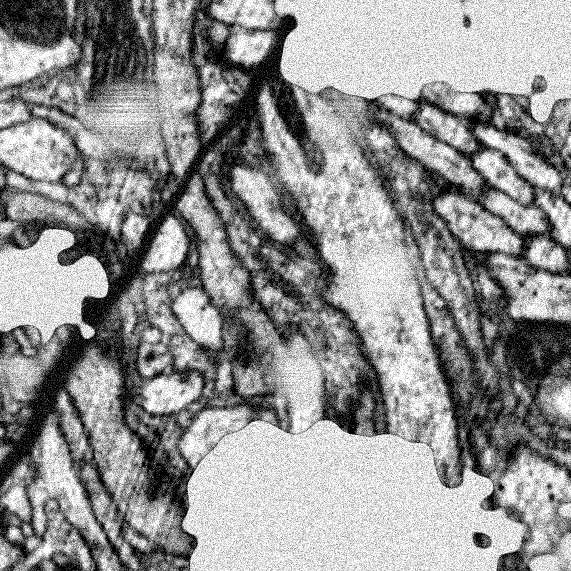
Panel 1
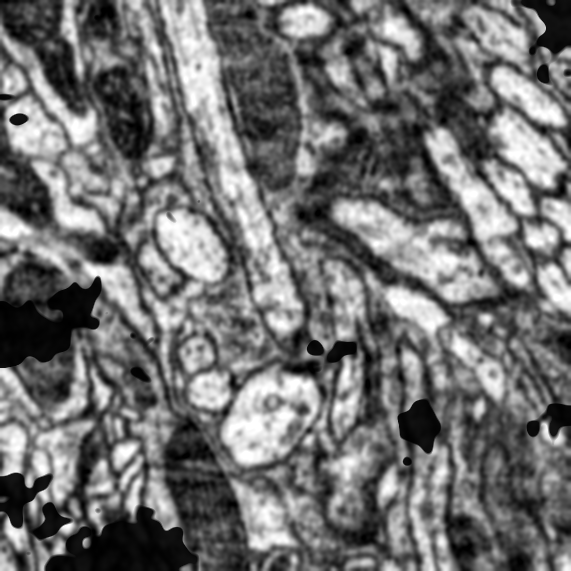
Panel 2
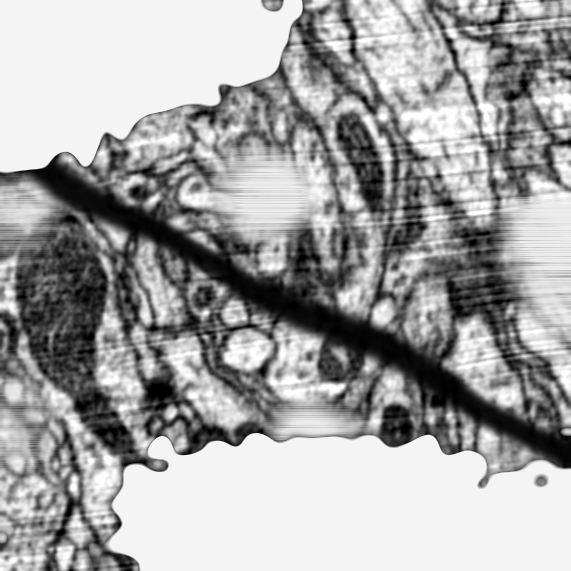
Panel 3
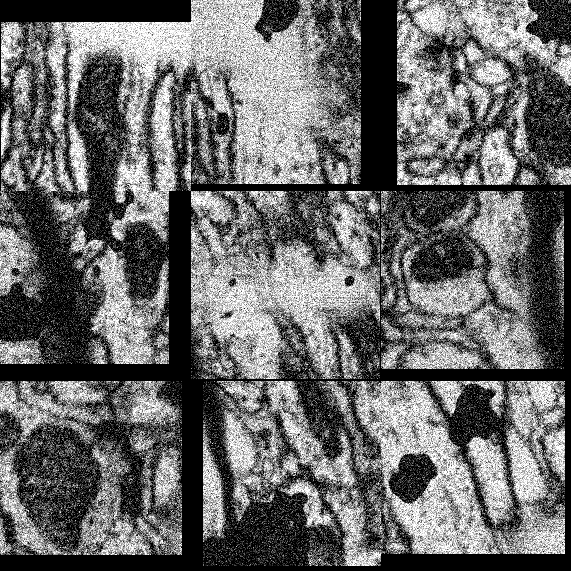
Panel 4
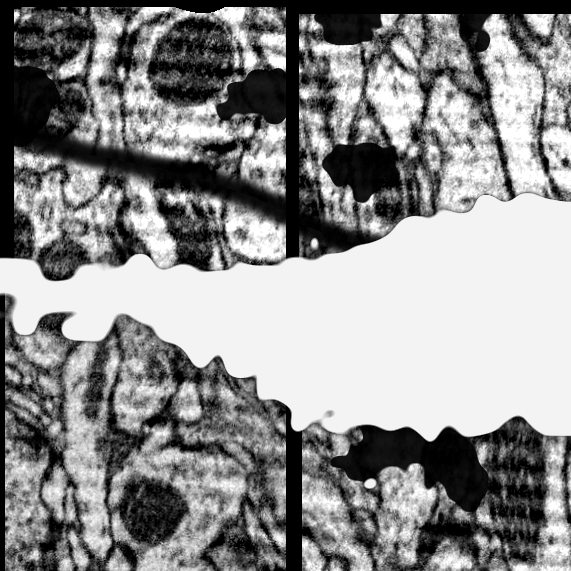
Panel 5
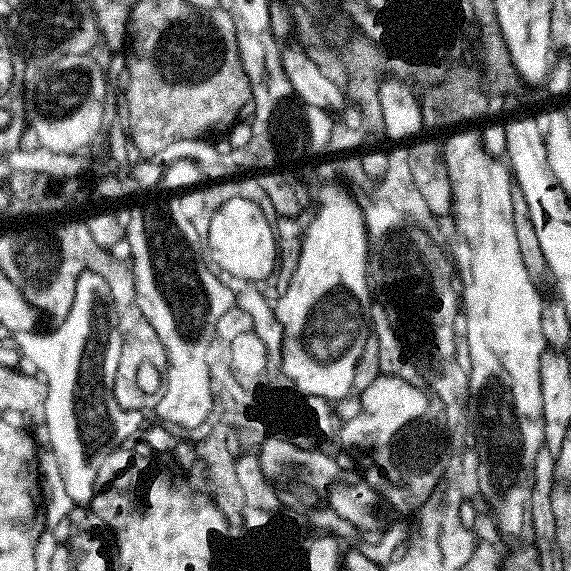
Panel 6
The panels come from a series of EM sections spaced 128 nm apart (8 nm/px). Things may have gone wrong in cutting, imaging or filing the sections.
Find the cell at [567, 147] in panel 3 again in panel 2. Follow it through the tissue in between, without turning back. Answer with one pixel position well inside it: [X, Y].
[511, 84]

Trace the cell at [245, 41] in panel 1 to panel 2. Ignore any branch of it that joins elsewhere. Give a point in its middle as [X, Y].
[304, 20]

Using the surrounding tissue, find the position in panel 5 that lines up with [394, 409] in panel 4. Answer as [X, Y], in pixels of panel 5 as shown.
[422, 69]

